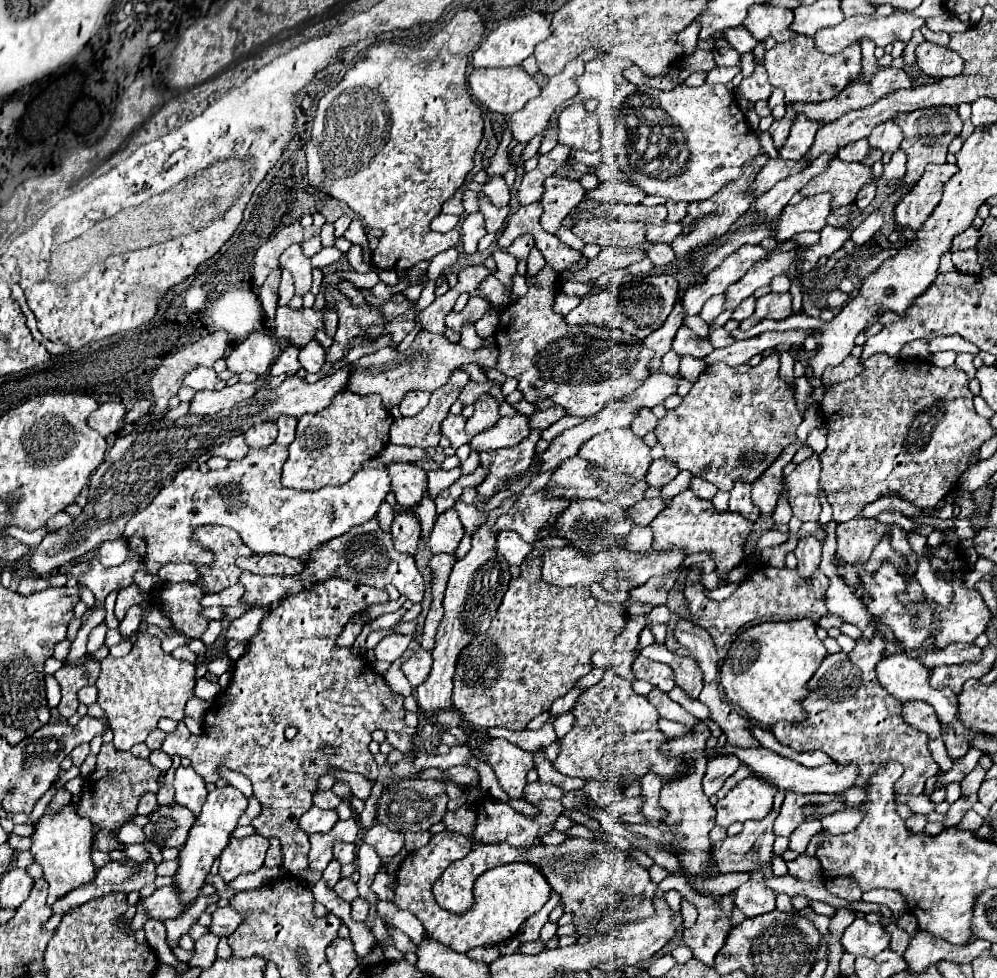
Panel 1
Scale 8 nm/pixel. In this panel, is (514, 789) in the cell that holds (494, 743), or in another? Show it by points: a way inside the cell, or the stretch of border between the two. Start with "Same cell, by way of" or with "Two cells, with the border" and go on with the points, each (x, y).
Same cell, by way of (504, 747), (512, 766), (519, 790)

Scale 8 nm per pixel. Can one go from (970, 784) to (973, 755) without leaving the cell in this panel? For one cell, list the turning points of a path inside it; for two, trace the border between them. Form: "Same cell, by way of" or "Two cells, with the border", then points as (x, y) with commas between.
Two cells, with the border (960, 782), (979, 765)

